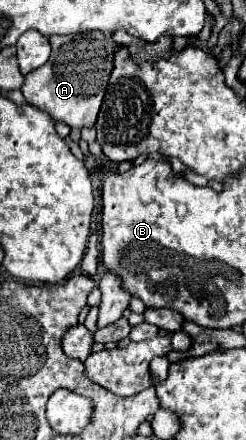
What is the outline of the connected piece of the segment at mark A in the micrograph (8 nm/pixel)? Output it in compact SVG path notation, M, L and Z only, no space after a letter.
M84 32L84 34L68 34L68 36L50 36L52 54L42 68L26 74L26 82L22 86L22 94L30 106L40 108L42 112L50 114L56 122L64 122L70 128L86 128L94 126L96 116L102 106L102 98L106 94L106 84L112 72L114 48L116 42L110 32Z

